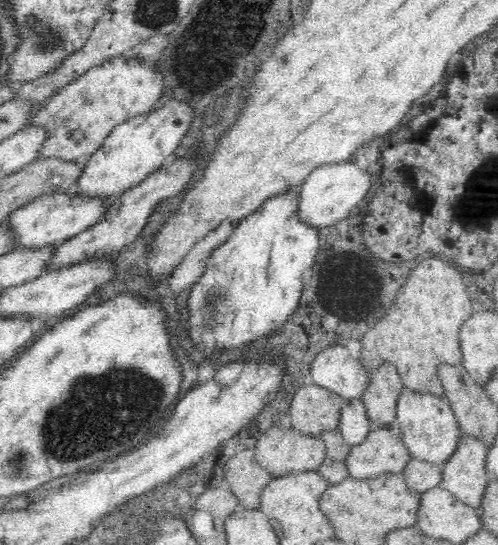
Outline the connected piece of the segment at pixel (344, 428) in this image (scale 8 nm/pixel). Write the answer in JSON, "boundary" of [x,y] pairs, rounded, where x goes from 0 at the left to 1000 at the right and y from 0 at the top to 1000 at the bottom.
{"boundary":[[[723,730],[697,734],[683,754],[677,789],[703,817],[725,813],[733,796],[749,783],[729,736]]]}

